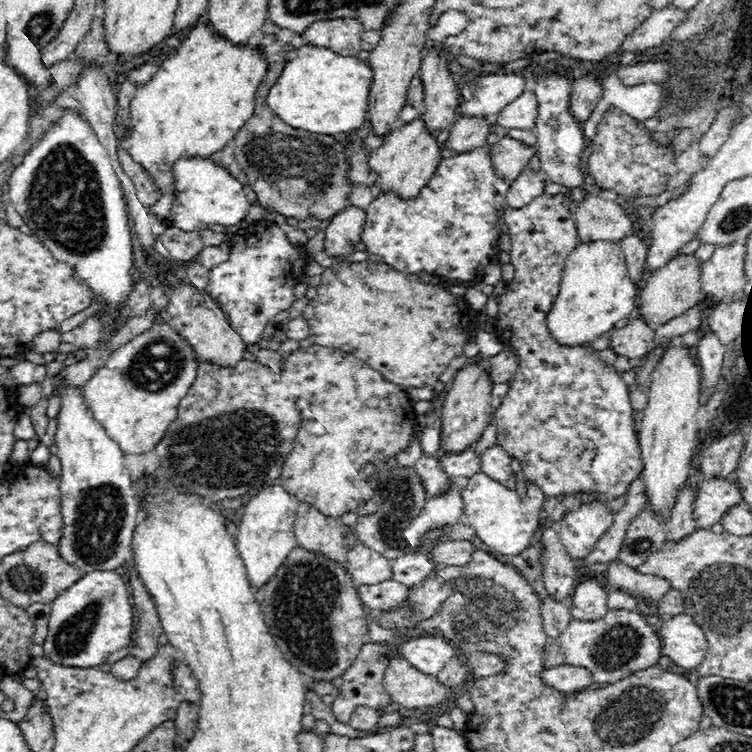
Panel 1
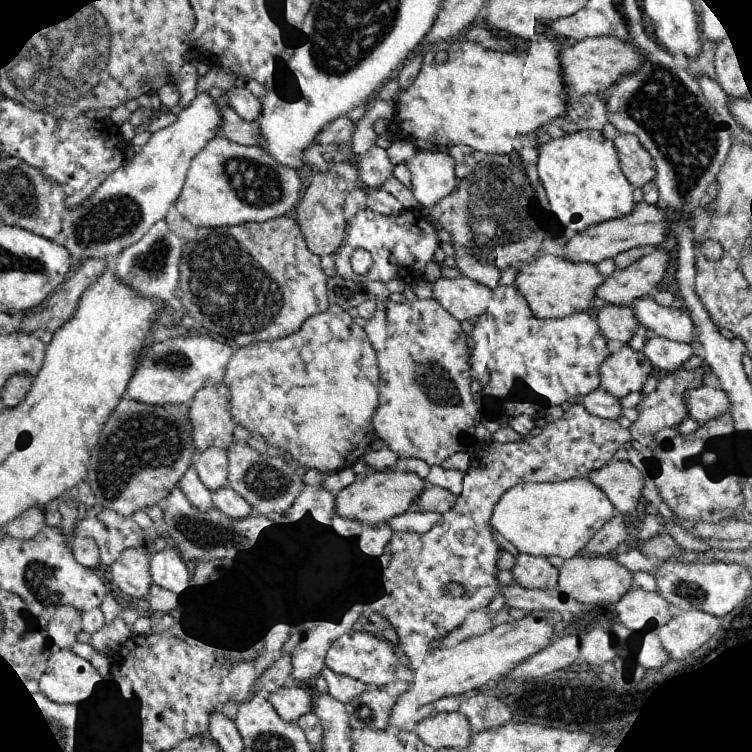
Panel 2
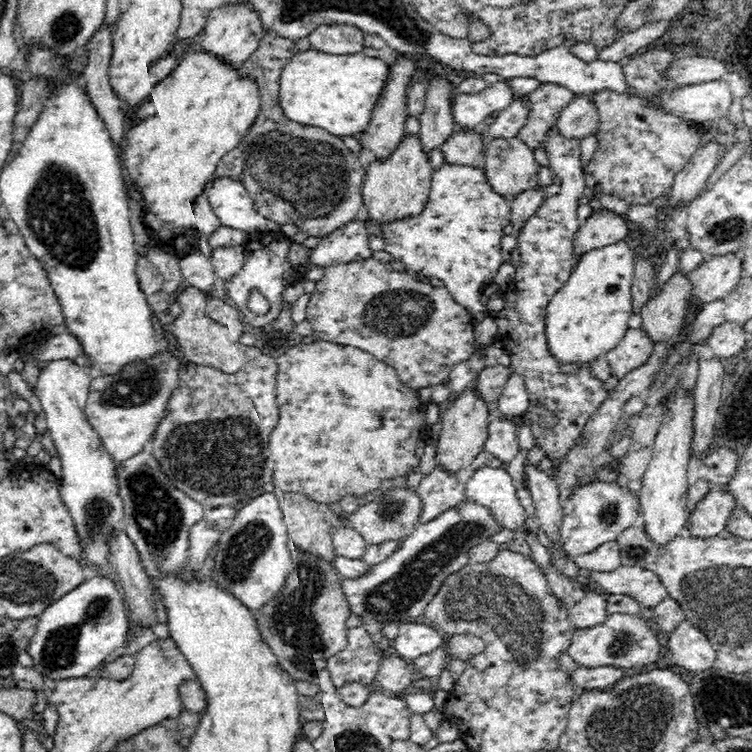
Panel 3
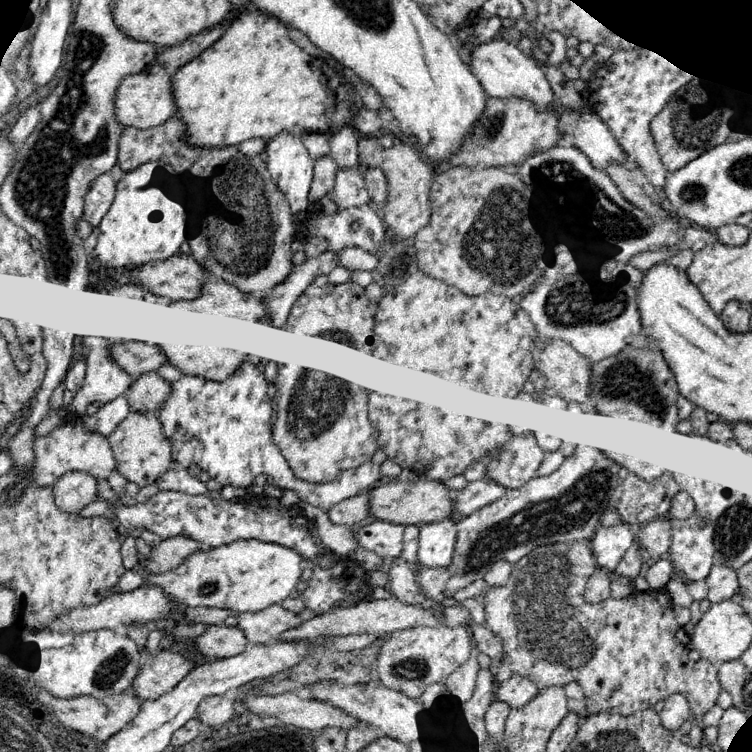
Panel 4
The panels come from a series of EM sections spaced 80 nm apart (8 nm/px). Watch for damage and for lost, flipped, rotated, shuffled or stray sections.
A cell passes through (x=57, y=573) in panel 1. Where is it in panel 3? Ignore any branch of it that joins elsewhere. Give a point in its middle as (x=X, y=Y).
(x=20, y=587)

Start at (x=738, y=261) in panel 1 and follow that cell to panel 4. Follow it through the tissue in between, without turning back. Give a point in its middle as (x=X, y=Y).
(x=160, y=674)

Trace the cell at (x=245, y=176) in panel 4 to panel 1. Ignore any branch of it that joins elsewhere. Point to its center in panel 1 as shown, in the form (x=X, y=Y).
(x=300, y=173)

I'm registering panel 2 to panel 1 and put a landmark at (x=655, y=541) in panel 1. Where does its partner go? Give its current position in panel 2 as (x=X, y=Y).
(x=383, y=724)

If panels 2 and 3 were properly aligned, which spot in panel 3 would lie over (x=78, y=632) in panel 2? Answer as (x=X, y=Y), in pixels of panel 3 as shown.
(x=418, y=745)

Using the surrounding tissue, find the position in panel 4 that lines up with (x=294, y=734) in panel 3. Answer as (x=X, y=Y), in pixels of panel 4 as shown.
(x=729, y=419)

